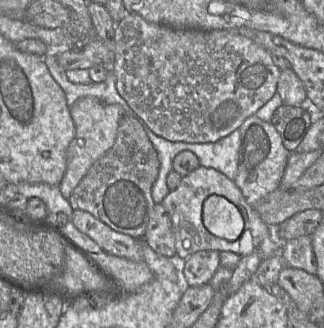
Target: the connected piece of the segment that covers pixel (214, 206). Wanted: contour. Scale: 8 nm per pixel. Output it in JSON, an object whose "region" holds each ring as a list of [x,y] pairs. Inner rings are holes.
{"region":[[[211,195],[204,201],[202,219],[211,234],[228,241],[238,240],[245,227],[244,218],[237,206],[218,195]]]}

